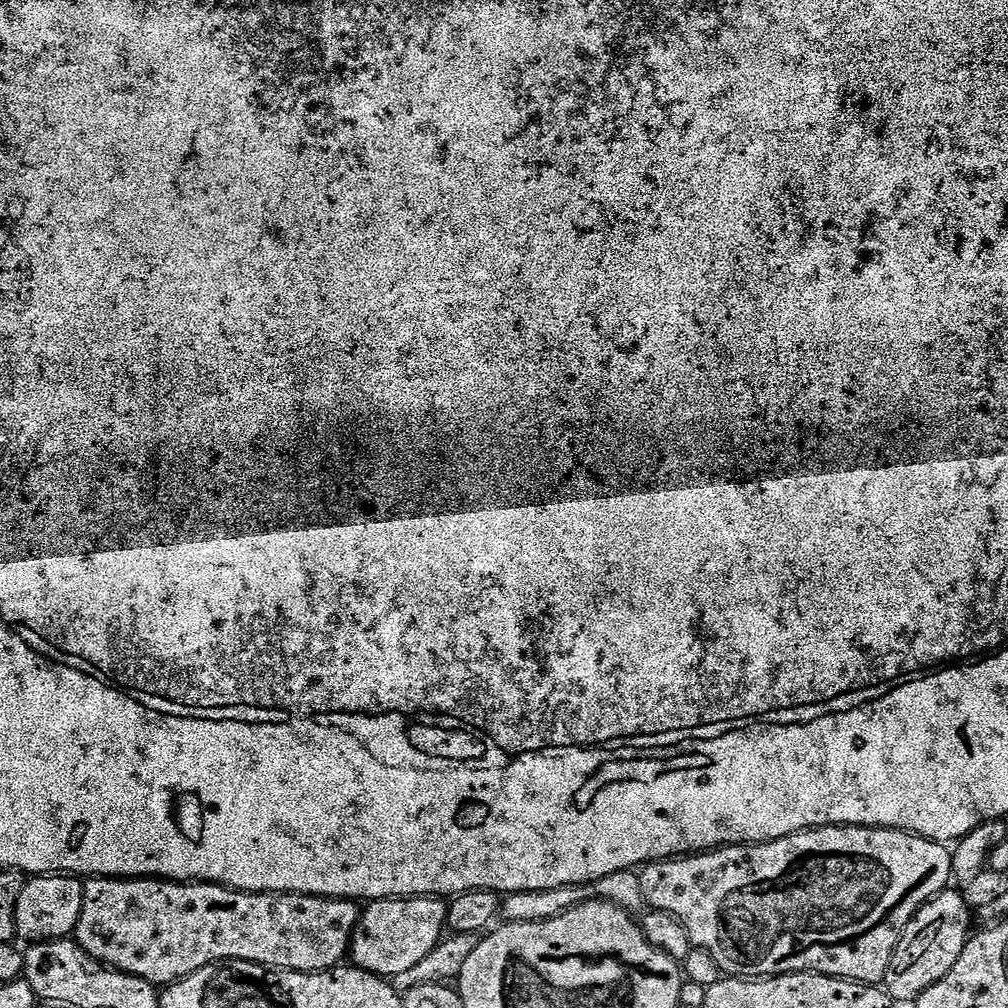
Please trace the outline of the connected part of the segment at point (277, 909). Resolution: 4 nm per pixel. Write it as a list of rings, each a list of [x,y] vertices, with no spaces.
[[[98,876],[84,880],[84,897],[82,898],[82,914],[78,918],[78,926],[74,933],[77,944],[98,962],[117,972],[125,972],[131,976],[142,978],[157,986],[175,984],[190,974],[202,970],[208,964],[219,964],[222,960],[245,960],[255,964],[263,964],[273,970],[289,972],[326,972],[341,963],[340,960],[349,955],[352,946],[352,935],[356,924],[360,921],[361,909],[354,900],[331,900],[328,896],[293,896],[291,894],[273,894],[270,892],[240,892],[237,888],[226,888],[223,884],[205,884],[203,882],[177,882],[159,878],[113,878]]]

